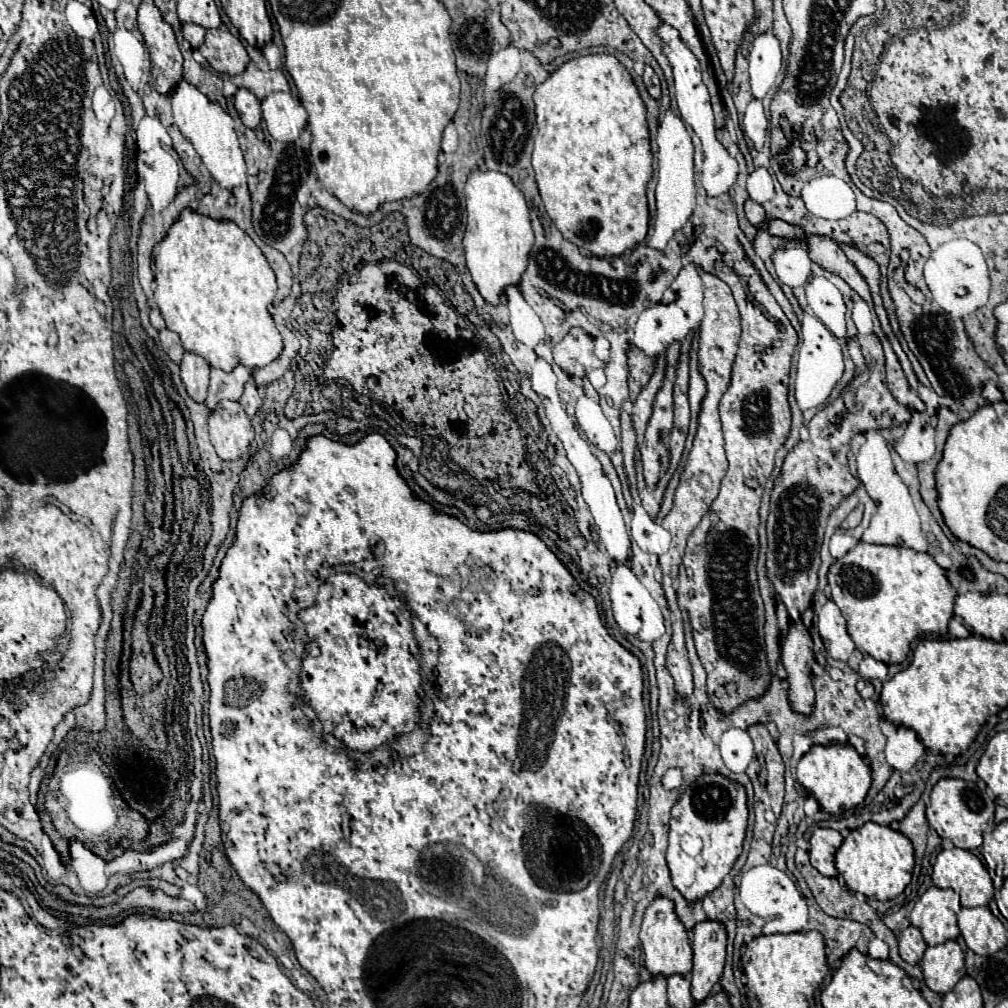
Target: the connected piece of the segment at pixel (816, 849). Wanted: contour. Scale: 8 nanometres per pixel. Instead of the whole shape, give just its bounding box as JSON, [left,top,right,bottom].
[810,829,844,877]

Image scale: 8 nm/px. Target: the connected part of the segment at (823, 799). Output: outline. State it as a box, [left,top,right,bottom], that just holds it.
[796,745,872,815]

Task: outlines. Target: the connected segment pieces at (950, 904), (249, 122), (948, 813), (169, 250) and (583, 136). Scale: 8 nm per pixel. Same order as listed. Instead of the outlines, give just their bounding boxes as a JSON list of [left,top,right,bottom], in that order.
[[910,887,960,945],[234,89,262,129],[926,779,994,851],[154,209,284,371],[532,53,652,257]]

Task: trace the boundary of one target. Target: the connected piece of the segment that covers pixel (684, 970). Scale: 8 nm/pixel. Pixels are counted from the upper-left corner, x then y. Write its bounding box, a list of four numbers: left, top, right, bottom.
[640,897,692,977]

